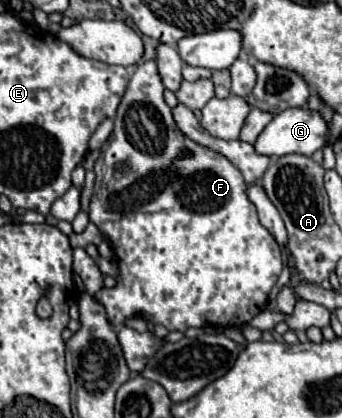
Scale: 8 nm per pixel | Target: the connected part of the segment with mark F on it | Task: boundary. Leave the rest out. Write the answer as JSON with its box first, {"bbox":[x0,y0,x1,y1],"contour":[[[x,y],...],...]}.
{"bbox":[90,61,282,333],"contour":[[[156,61],[140,63],[136,67],[136,71],[134,71],[134,75],[128,83],[128,91],[124,93],[122,103],[116,111],[114,131],[112,131],[110,139],[101,148],[101,152],[104,152],[104,154],[100,155],[93,168],[98,177],[96,177],[96,185],[94,185],[94,193],[92,193],[92,201],[90,201],[90,221],[94,225],[98,225],[104,239],[110,241],[116,263],[118,263],[116,285],[112,289],[100,289],[94,295],[94,299],[106,309],[108,321],[114,327],[124,325],[132,317],[144,317],[146,321],[150,321],[154,325],[164,325],[168,331],[182,331],[182,333],[190,327],[206,327],[206,325],[240,327],[242,323],[248,323],[252,317],[256,317],[258,313],[262,313],[266,309],[270,289],[274,287],[274,283],[278,281],[278,275],[282,271],[280,247],[278,247],[276,239],[272,237],[272,233],[268,233],[268,229],[264,229],[264,225],[260,225],[260,221],[256,217],[256,209],[252,209],[252,203],[248,201],[248,197],[244,193],[246,181],[244,181],[242,173],[224,155],[212,153],[212,149],[204,149],[202,145],[196,145],[194,141],[184,137],[176,129],[170,107],[164,103],[162,93],[164,93],[164,85],[162,85]]]}

